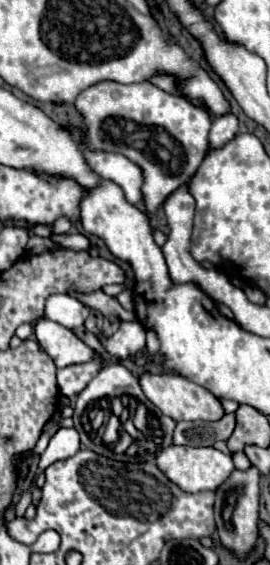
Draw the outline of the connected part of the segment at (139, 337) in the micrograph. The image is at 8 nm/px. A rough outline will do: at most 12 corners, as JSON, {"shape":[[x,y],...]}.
{"shape":[[122,322],[102,342],[110,356],[126,360],[144,350],[146,330]]}

